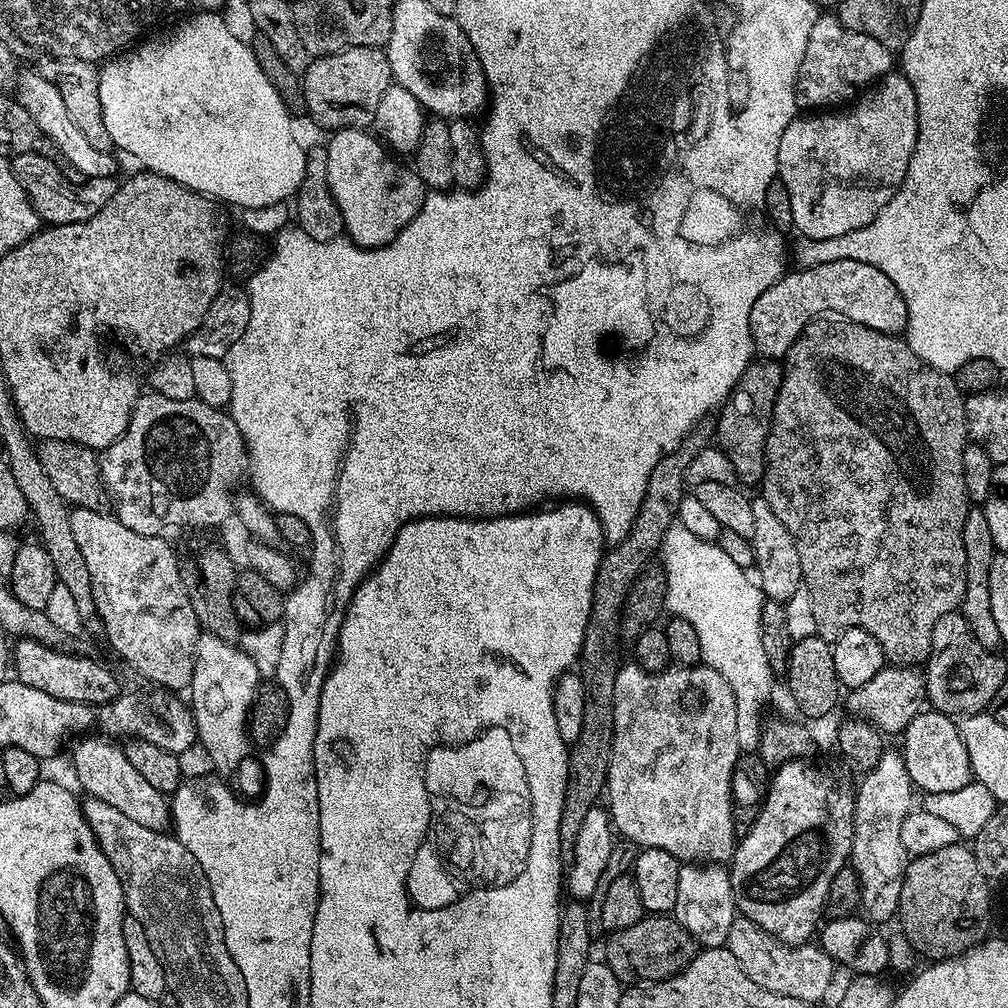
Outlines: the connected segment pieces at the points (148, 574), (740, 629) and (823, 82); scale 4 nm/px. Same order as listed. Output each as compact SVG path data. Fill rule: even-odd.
M72 508L68 517L70 530L74 530L74 542L78 542L78 550L86 560L86 570L90 572L96 615L104 627L103 639L108 639L113 650L150 683L160 688L169 688L172 694L179 693L176 692L179 688L191 689L196 642L202 635L202 629L180 577L181 561L176 561L167 539L164 536L134 534L130 526L122 526L122 522L107 511Z
M679 522L673 524L666 534L663 556L662 567L668 587L664 599L667 611L694 626L701 642L701 661L718 670L718 674L730 682L730 690L734 690L734 702L738 706L738 746L741 753L755 753L765 723L764 707L772 696L774 679L762 646L765 597L753 577L740 568L738 562L730 559L719 543L695 537Z
M822 14L814 22L814 30L810 30L806 58L802 58L802 66L798 70L797 105L804 110L832 110L847 105L883 80L893 68L893 49L882 46L882 42L866 34L850 30L841 22L839 15Z

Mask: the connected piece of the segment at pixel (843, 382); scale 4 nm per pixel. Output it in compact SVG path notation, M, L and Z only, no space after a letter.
M821 318L805 326L802 330L802 334L794 342L794 346L790 346L783 365L784 377L782 378L782 386L776 395L770 434L766 438L764 478L762 481L762 489L764 488L764 491L762 491L762 497L769 504L775 517L786 526L794 540L794 544L797 546L798 562L802 562L802 574L804 575L802 584L803 587L808 588L810 600L813 603L814 621L817 627L816 635L820 636L823 640L832 642L835 641L838 630L861 628L862 630L866 630L866 634L874 634L874 638L878 638L878 642L884 651L884 659L889 665L923 665L932 654L932 631L934 630L934 625L938 622L938 618L942 618L942 614L950 614L951 612L957 611L962 602L962 598L966 594L966 550L962 546L962 522L966 522L966 514L970 507L970 501L968 491L966 490L964 475L962 474L962 454L970 442L970 437L968 435L968 423L966 422L966 410L964 409L965 393L961 392L955 379L953 379L949 373L940 372L938 369L932 368L926 362L922 362L922 358L918 358L918 354L914 354L914 350L910 350L907 339L901 338L899 335L891 336L885 332L874 330L870 326L862 326L858 322L845 320L843 318Z

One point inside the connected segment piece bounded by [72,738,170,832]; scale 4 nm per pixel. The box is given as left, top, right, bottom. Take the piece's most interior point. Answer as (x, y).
(101, 768)

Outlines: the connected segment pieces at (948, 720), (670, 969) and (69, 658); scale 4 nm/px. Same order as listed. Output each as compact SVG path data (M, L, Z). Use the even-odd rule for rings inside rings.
M922 710L905 726L902 739L904 765L913 785L921 793L962 790L962 786L973 783L970 754L966 754L966 742L962 742L957 721L944 712Z
M646 914L634 926L618 930L607 937L602 959L614 970L621 985L655 982L681 972L695 958L698 945L695 938L676 921L672 914Z
M17 639L10 652L10 664L14 669L15 679L54 698L79 704L108 704L120 695L122 685L116 681L116 676L110 669L103 668L86 656L76 657L72 652L60 651L64 650L37 640Z

